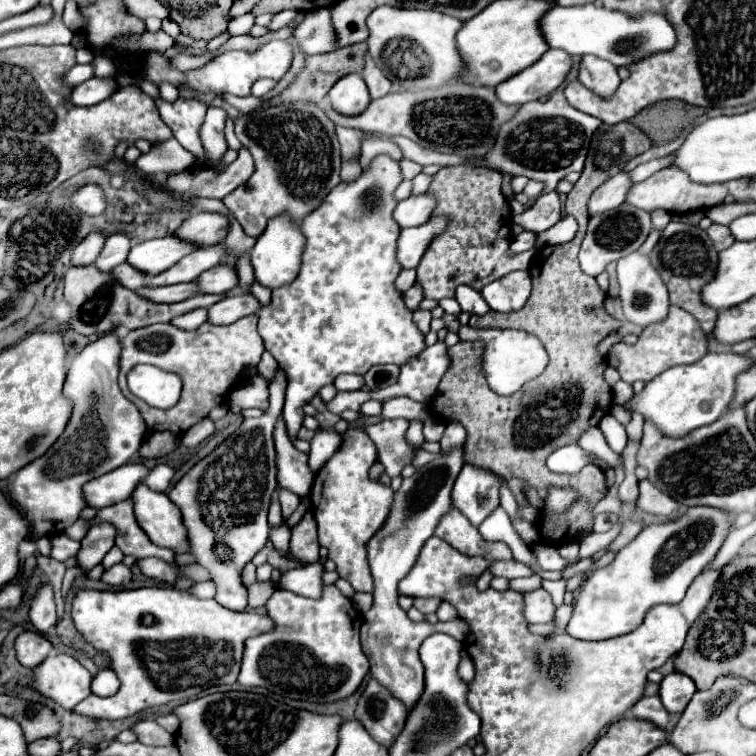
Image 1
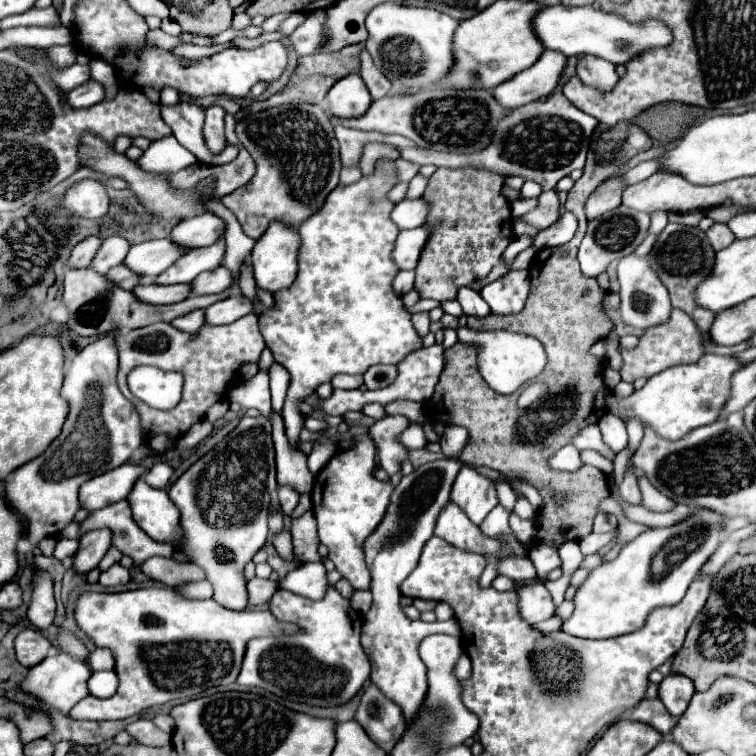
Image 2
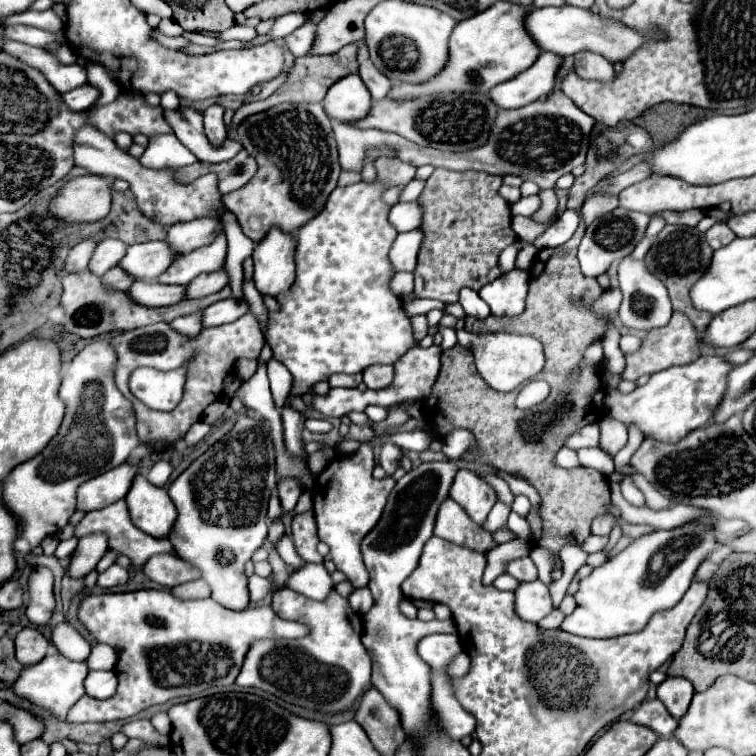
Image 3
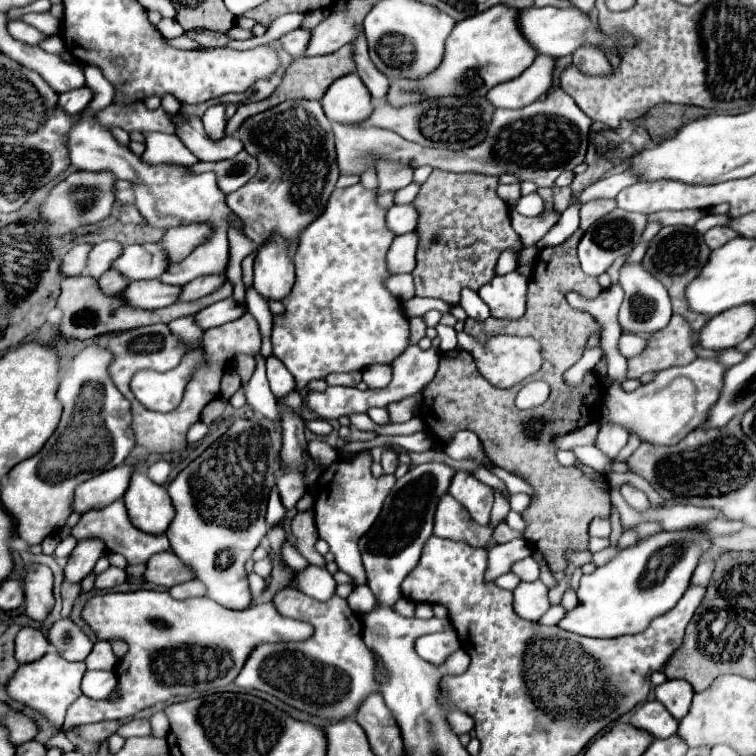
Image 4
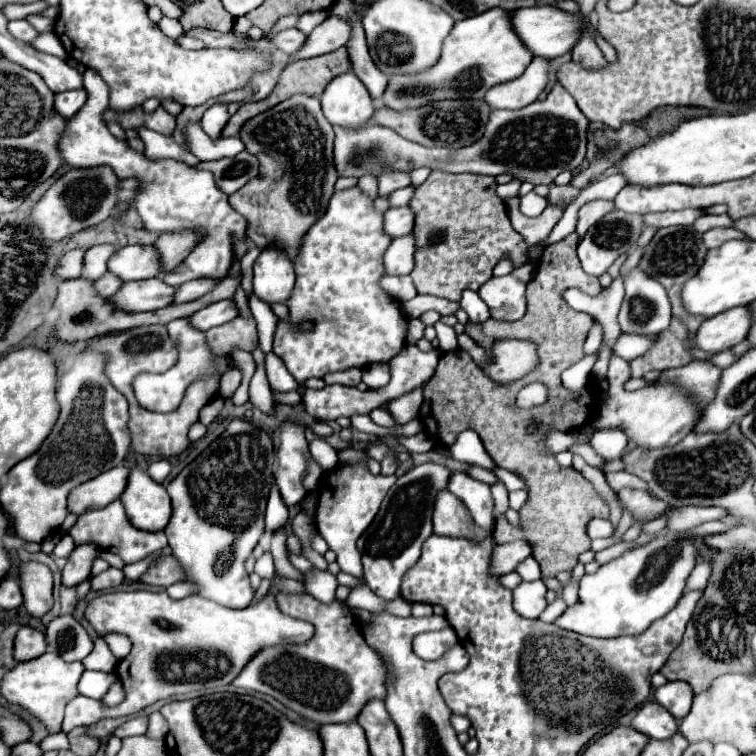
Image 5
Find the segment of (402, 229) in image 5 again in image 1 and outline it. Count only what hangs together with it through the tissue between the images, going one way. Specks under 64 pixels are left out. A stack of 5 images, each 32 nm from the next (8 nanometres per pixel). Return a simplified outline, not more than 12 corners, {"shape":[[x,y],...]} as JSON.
{"shape":[[428,194],[398,202],[394,220],[400,228],[428,222],[436,200]]}

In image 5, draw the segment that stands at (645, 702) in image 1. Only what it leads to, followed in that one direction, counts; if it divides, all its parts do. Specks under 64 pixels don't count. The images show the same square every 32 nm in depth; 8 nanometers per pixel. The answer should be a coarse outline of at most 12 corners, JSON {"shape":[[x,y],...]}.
{"shape":[[658,702],[642,704],[632,728],[668,740],[676,720]]}

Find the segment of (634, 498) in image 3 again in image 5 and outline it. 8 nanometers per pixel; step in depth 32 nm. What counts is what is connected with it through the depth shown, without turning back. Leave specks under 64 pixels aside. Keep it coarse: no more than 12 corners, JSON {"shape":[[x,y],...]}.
{"shape":[[622,489],[620,500],[634,516],[624,540],[640,536],[644,524],[668,506],[646,491]]}

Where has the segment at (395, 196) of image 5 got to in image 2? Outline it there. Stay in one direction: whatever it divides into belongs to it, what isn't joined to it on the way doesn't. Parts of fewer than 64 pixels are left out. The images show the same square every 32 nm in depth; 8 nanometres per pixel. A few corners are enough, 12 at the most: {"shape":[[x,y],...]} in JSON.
{"shape":[[416,176],[408,186],[406,200],[420,198],[428,178]]}

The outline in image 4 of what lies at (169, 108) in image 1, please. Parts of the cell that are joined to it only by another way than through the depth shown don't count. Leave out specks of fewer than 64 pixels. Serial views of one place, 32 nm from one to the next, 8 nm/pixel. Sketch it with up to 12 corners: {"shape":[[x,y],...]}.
{"shape":[[172,118],[184,146],[202,162],[234,158],[244,150],[226,136],[212,142],[200,118]]}

